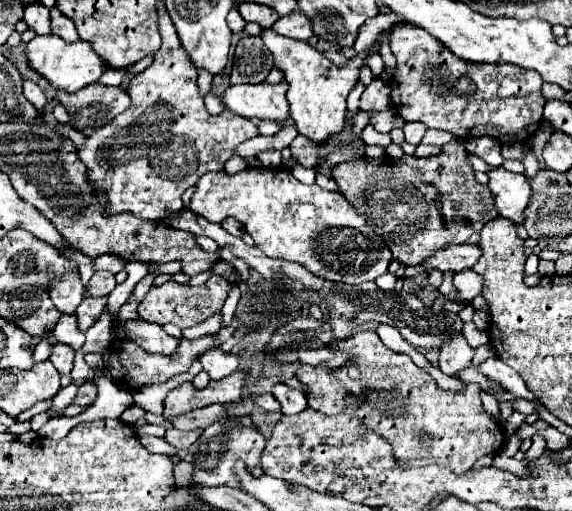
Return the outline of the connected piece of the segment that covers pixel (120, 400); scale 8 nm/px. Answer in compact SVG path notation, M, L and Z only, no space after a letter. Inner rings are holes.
M101 369L95 375L95 385L97 385L97 399L91 407L87 407L81 415L71 417L71 421L75 425L83 423L83 421L99 421L99 419L119 419L121 413L125 409L129 409L133 405L133 397L131 391L127 391L125 387L117 387L113 385L111 377L109 377L109 369Z

